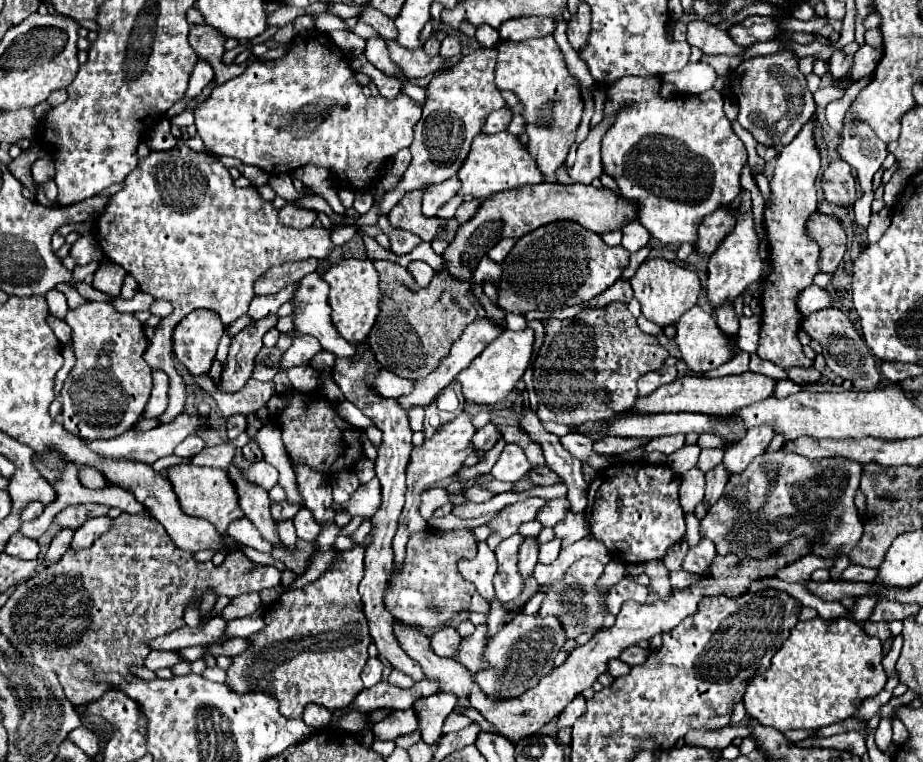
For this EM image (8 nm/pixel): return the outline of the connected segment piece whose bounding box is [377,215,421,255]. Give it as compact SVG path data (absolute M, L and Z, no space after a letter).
M381 215L377 223L379 223L379 227L383 229L383 233L391 239L391 251L393 251L395 255L409 253L409 251L413 251L413 249L421 243L421 239L419 239L417 235L413 235L413 233L409 233L409 231L401 231L401 229L391 227L391 223L389 223L389 219L387 219L385 215Z

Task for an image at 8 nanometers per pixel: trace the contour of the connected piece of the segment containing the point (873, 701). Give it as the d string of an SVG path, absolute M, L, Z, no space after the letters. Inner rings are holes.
M881 691L877 697L871 697L871 699L863 701L863 705L857 711L857 717L869 721L879 711L879 707L883 707L885 703L889 703L889 699L891 699L891 693L889 691Z

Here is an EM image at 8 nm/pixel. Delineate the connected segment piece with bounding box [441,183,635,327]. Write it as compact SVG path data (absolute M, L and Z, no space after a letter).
M539 183L539 185L527 185L513 191L501 191L497 195L489 195L481 205L479 211L463 225L459 225L455 239L449 243L449 247L443 251L445 271L459 281L465 281L471 285L471 293L479 299L481 307L485 309L485 317L491 319L495 325L505 327L505 313L499 309L485 293L483 289L473 281L473 271L477 269L479 261L487 255L487 251L501 241L503 237L519 239L527 235L529 231L553 223L553 221L573 221L589 231L605 233L613 229L621 229L627 221L635 219L635 207L627 203L621 195L615 195L609 189L595 189L593 185L561 185L561 183Z

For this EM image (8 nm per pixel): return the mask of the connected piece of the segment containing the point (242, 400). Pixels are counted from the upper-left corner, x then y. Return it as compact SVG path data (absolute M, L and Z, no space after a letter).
M193 376L193 379L198 386L217 401L217 405L225 417L229 417L231 413L245 413L247 415L251 411L259 411L275 395L273 381L261 383L261 381L249 379L243 389L239 389L235 393L223 393L223 391L216 389L209 376Z

